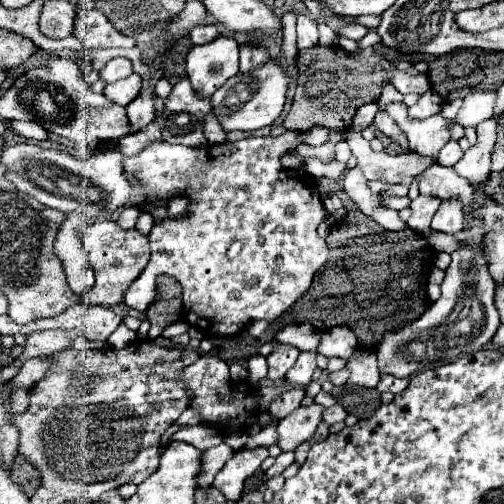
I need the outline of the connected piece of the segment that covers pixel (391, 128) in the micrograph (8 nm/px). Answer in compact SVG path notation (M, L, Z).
M378 111L376 119L374 119L374 127L376 127L378 131L382 131L386 137L394 139L402 149L408 149L408 141L406 141L406 137L404 137L404 133L398 129L398 125L396 125L384 111Z

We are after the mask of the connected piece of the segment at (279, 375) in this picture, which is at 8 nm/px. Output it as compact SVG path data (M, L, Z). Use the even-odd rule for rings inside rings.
M278 345L266 359L268 359L268 379L282 381L286 373L294 367L300 351L292 345Z

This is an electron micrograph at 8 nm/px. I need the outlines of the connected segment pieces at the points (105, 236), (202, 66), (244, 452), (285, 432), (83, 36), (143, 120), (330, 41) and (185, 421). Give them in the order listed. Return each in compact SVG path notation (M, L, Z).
M100 221L88 225L82 233L82 241L90 255L90 265L96 275L96 285L82 297L82 303L106 307L120 305L124 301L126 289L132 285L132 281L136 281L136 277L144 271L150 261L148 235L140 233L138 229L122 229L114 221Z
M220 35L212 43L196 45L186 57L186 73L198 97L210 97L238 73L238 43Z
M256 447L256 449L240 449L234 453L234 457L220 469L220 473L214 479L214 487L224 493L228 501L238 501L244 491L244 481L260 469L260 463L268 457L268 449Z
M310 405L310 407L298 407L294 413L290 413L288 417L278 421L278 447L282 451L294 451L300 443L308 441L318 423L320 423L320 415L322 415L324 407L320 405Z
M80 9L73 35L76 35L90 49L138 45L134 37L120 33L100 9Z
M148 87L146 91L140 93L140 97L136 97L136 101L132 101L126 107L128 113L128 125L130 125L130 133L136 133L144 127L148 127L154 117L156 117L156 109L154 109L154 87Z
M321 23L318 25L320 46L338 46L340 37L326 24Z
M186 409L186 411L174 421L174 425L180 425L180 427L184 427L184 425L198 425L198 423L200 423L200 417L198 417L198 413L192 411L192 409Z

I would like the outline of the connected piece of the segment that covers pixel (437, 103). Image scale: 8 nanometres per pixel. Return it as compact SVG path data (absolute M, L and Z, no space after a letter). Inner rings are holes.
M428 91L428 93L424 93L424 95L420 97L420 101L418 101L416 105L410 107L408 115L414 117L414 119L426 119L426 117L430 117L430 115L436 115L436 113L442 109L442 103L444 103L444 99L442 99L438 93Z

